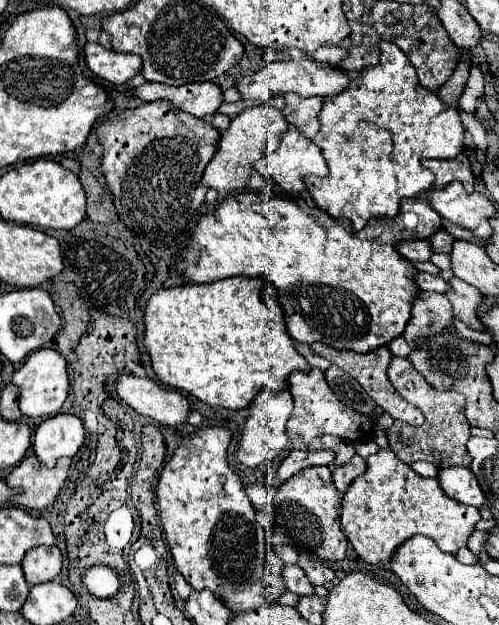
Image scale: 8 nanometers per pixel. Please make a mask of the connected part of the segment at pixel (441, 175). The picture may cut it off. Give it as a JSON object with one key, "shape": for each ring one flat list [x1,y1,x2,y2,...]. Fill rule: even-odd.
{"shape":[[465,152,458,155,455,159,423,159,421,165,429,169,435,176,433,187,443,189,451,181,461,181,465,190,471,194,474,192,475,177,469,171,469,159]]}

